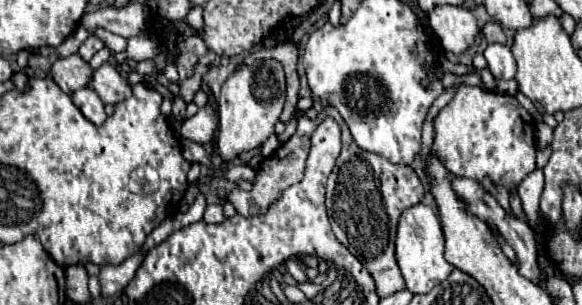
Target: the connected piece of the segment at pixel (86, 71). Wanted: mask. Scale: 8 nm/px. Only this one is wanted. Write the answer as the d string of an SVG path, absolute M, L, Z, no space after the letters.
M71 54L67 58L59 58L51 68L51 78L67 94L87 86L91 74L93 74L91 66L79 54Z

